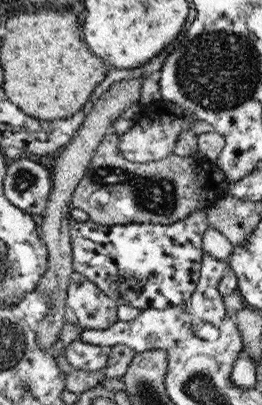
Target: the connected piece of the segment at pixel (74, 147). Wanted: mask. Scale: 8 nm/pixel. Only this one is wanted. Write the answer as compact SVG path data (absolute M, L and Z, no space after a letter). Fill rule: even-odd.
M146 76L140 78L132 78L132 80L122 80L114 86L108 88L108 92L96 102L92 111L82 120L82 126L78 130L75 138L64 148L54 161L53 186L51 194L45 209L43 220L40 220L38 228L40 229L41 239L46 244L48 251L48 270L44 277L39 281L36 290L39 293L46 294L50 298L50 307L48 307L48 315L33 325L36 331L36 340L38 346L42 350L52 352L52 344L60 338L60 330L66 323L66 294L68 292L69 281L73 274L72 263L72 246L69 233L69 222L71 207L71 197L76 186L82 181L86 175L87 167L90 165L96 148L100 145L104 135L111 132L112 123L116 121L116 117L120 113L124 113L140 100L140 88ZM64 149L64 150L63 150Z

